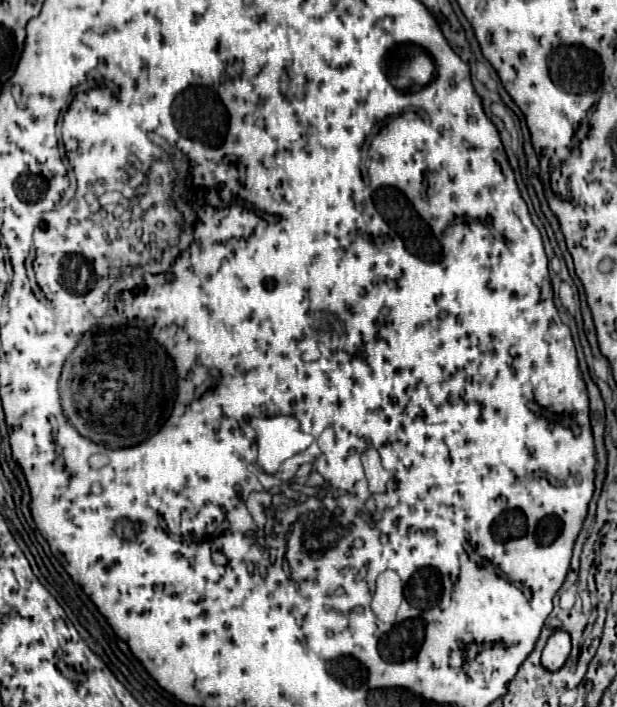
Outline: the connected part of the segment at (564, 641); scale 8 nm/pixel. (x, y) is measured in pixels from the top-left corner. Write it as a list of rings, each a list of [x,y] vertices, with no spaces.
[[[559,630],[547,640],[547,646],[541,656],[541,666],[549,672],[555,672],[565,664],[569,652],[571,652],[571,638],[567,632]]]

